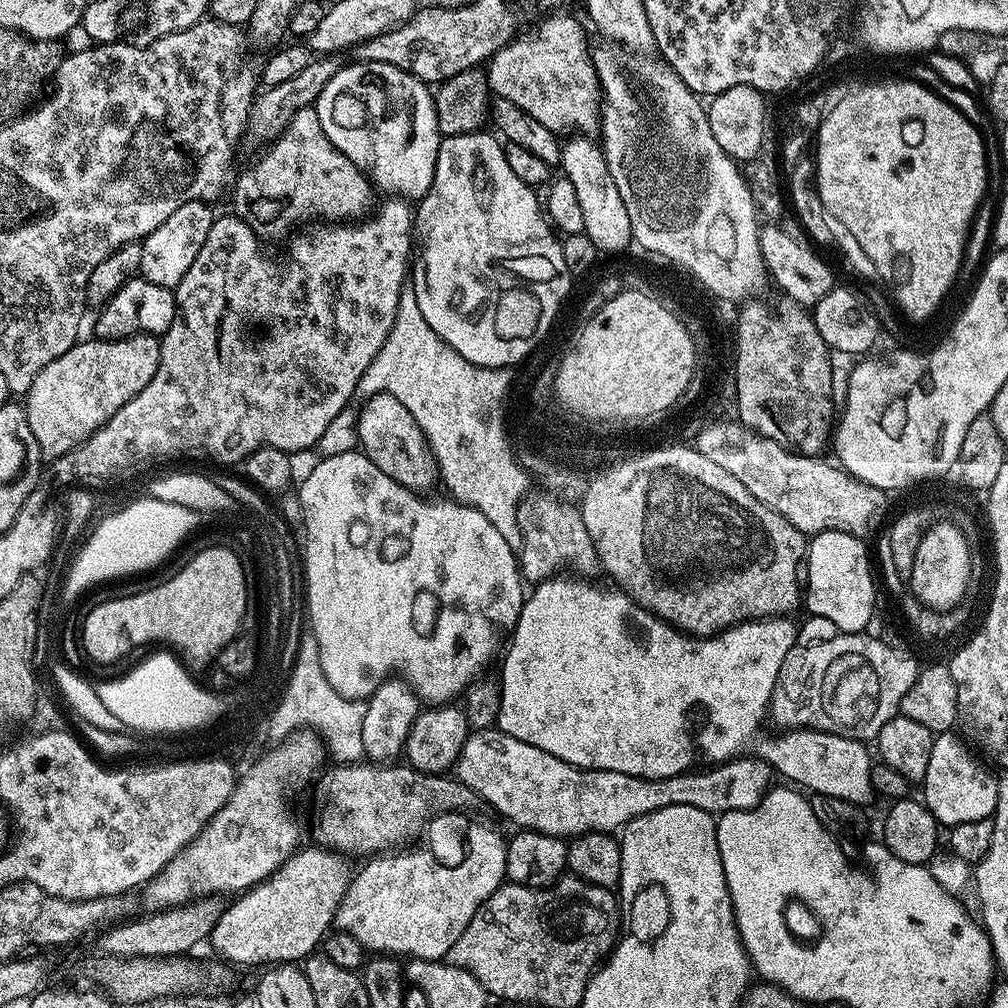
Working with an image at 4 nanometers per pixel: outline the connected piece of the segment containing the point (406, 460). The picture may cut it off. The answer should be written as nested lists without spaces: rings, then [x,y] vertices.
[[[385,392],[369,396],[363,402],[365,404],[361,406],[360,412],[358,408],[354,420],[359,451],[368,456],[370,462],[382,470],[382,474],[394,478],[394,482],[406,486],[412,492],[431,493],[431,488],[438,484],[436,457],[410,410],[406,410],[402,402],[394,398],[394,394]]]

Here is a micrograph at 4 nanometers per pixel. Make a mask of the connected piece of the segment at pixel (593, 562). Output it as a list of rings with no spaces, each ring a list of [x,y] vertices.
[[[532,494],[521,500],[520,509],[516,511],[521,530],[518,549],[521,577],[529,585],[535,586],[541,580],[551,580],[565,570],[580,574],[583,568],[595,569],[598,561],[594,542],[586,530],[586,522],[582,522],[579,507],[575,503],[558,500],[555,496],[539,495]]]

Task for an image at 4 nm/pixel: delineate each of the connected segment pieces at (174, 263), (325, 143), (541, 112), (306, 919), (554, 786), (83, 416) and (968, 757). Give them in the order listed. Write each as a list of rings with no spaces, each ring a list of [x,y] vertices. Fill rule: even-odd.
[[[203,199],[188,200],[158,230],[154,230],[150,235],[144,237],[141,243],[142,258],[139,275],[146,282],[154,282],[154,286],[166,286],[175,289],[186,278],[186,270],[194,266],[194,258],[198,258],[198,250],[206,242],[210,234],[210,226],[214,219],[214,212],[208,208],[209,205]]]
[[[315,107],[298,110],[284,132],[269,143],[266,150],[268,153],[257,164],[250,165],[236,180],[235,215],[247,222],[257,236],[280,236],[287,228],[294,227],[300,219],[312,220],[315,216],[321,216],[319,219],[324,222],[352,222],[363,217],[373,207],[372,181],[356,169],[354,162],[350,162],[350,158],[346,158],[342,150],[332,145],[330,138],[326,138]]]
[[[568,14],[549,15],[552,17],[542,21],[537,32],[524,37],[521,35],[513,39],[511,44],[497,50],[486,68],[488,86],[493,97],[509,99],[555,134],[576,133],[595,137],[600,130],[602,93],[596,67],[592,65],[590,39],[574,17],[564,15]]]
[[[319,846],[311,847],[301,847],[274,875],[263,880],[261,884],[255,884],[247,892],[237,895],[227,905],[210,937],[210,944],[220,955],[217,957],[221,961],[232,966],[237,966],[236,964],[295,965],[297,962],[307,960],[323,945],[325,936],[336,923],[338,906],[348,887],[352,885],[354,868],[347,864],[349,861],[339,852]]]
[[[493,726],[473,731],[465,739],[460,755],[454,760],[454,776],[461,783],[470,786],[470,790],[474,790],[474,794],[483,803],[485,800],[494,811],[501,812],[510,823],[517,824],[517,829],[538,831],[561,838],[575,838],[585,836],[587,832],[619,833],[634,818],[666,810],[666,806],[698,806],[698,810],[713,814],[749,812],[761,804],[765,794],[774,784],[774,769],[771,763],[767,759],[754,760],[750,757],[737,758],[707,770],[683,772],[674,778],[647,780],[641,776],[618,774],[608,770],[590,770],[567,764],[562,762],[562,758],[554,758],[554,754],[546,754],[546,750],[538,750],[538,746],[530,746],[530,742],[522,742]]]
[[[138,335],[127,336],[121,340],[92,340],[81,339],[66,354],[54,358],[34,378],[30,390],[26,394],[26,407],[30,430],[34,430],[34,438],[38,442],[38,450],[45,461],[57,460],[62,454],[69,452],[74,446],[81,444],[94,430],[98,430],[130,398],[137,396],[141,390],[154,378],[154,370],[158,370],[160,361],[160,340],[154,336]]]
[[[955,731],[941,732],[932,741],[930,761],[922,781],[926,807],[935,816],[939,825],[951,828],[956,824],[987,820],[995,815],[992,806],[992,788],[998,784],[980,784],[980,770],[986,764],[975,759],[969,745]]]

